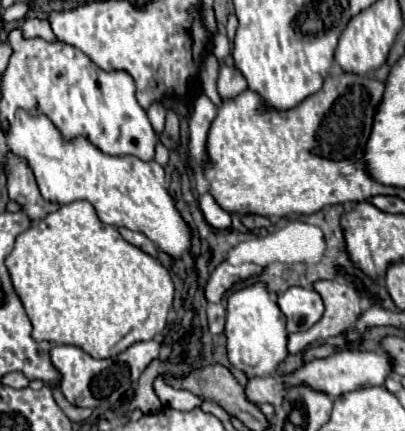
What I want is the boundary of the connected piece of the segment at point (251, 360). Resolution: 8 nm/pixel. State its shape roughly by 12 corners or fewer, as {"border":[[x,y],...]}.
{"border":[[264,282],[228,296],[234,368],[270,376],[286,358],[286,318]]}

